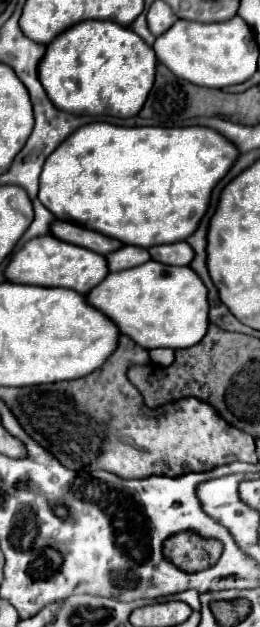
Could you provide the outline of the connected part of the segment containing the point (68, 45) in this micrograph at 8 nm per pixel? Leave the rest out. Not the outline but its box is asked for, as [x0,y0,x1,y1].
[38,20,156,118]

